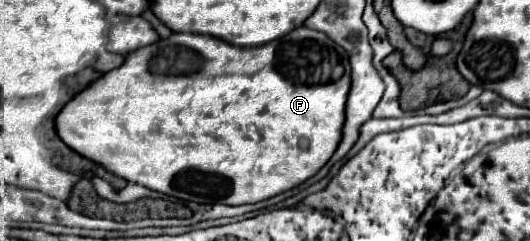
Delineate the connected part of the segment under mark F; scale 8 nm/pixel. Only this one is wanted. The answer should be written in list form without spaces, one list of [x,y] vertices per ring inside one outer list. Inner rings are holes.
[[[300,26],[292,30],[290,34],[274,42],[268,42],[260,48],[236,48],[212,36],[174,32],[170,38],[162,38],[150,46],[134,50],[132,54],[126,56],[120,68],[106,72],[102,78],[98,78],[86,90],[82,90],[74,100],[70,100],[60,110],[60,114],[56,116],[56,128],[58,128],[60,138],[72,150],[102,164],[106,170],[114,172],[116,176],[128,182],[146,186],[150,190],[156,190],[156,192],[162,192],[186,202],[200,202],[200,204],[220,202],[220,204],[230,204],[230,206],[256,204],[280,192],[292,190],[294,186],[312,178],[330,160],[336,146],[340,144],[340,130],[344,128],[344,106],[346,106],[350,86],[352,86],[352,68],[348,62],[348,54],[336,42],[332,42],[324,32],[310,30],[306,26]]]

